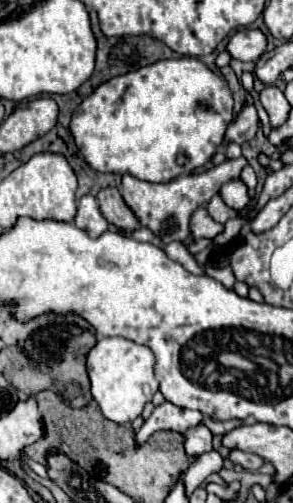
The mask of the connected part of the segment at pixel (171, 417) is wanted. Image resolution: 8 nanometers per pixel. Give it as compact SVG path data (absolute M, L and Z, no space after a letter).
M162 403L158 405L150 419L144 421L144 425L136 433L136 445L142 445L152 433L156 431L186 431L192 425L198 425L202 421L200 411L190 411L190 409L180 409L172 403Z

